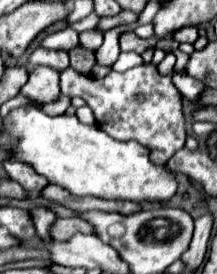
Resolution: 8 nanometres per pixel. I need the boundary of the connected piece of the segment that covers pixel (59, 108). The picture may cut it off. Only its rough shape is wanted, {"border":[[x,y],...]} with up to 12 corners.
{"border":[[69,96],[43,104],[45,114],[63,114],[71,106]]}

